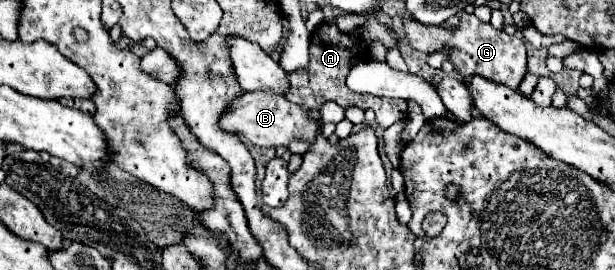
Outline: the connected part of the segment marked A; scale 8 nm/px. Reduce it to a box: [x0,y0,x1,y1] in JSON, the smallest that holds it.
[285,18,407,128]

